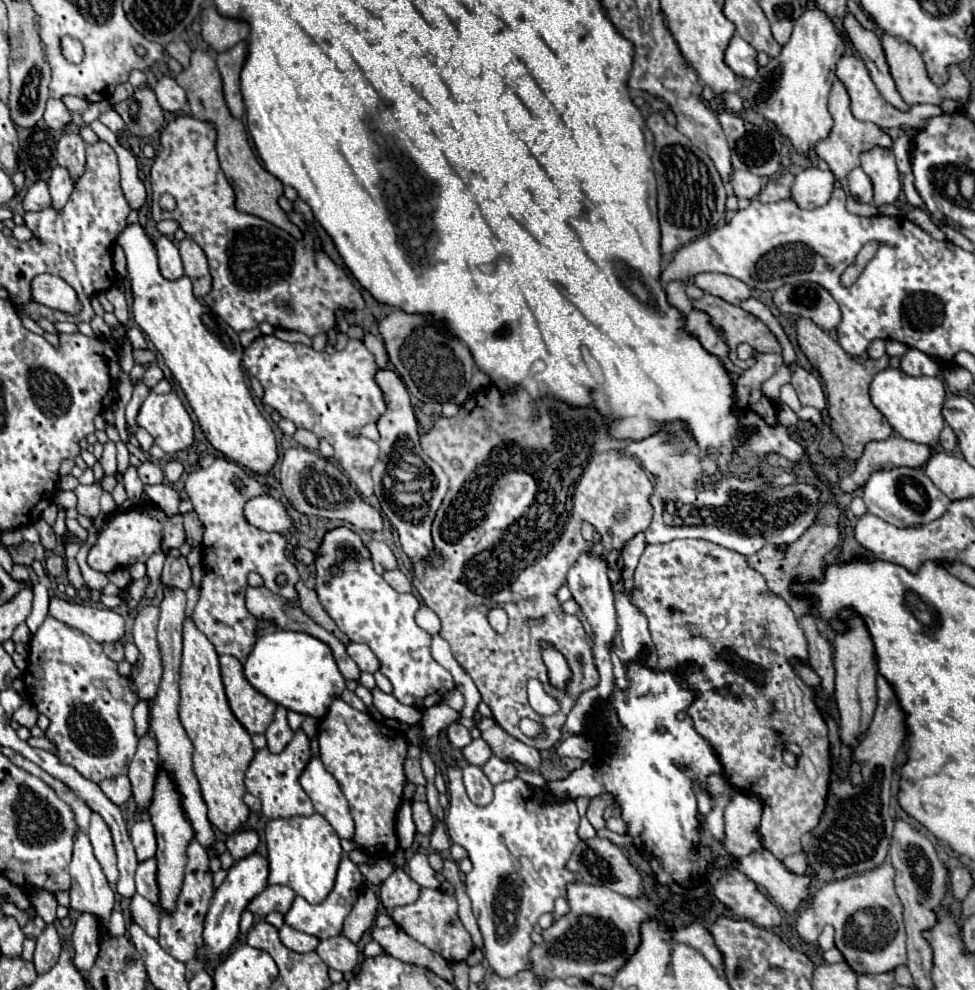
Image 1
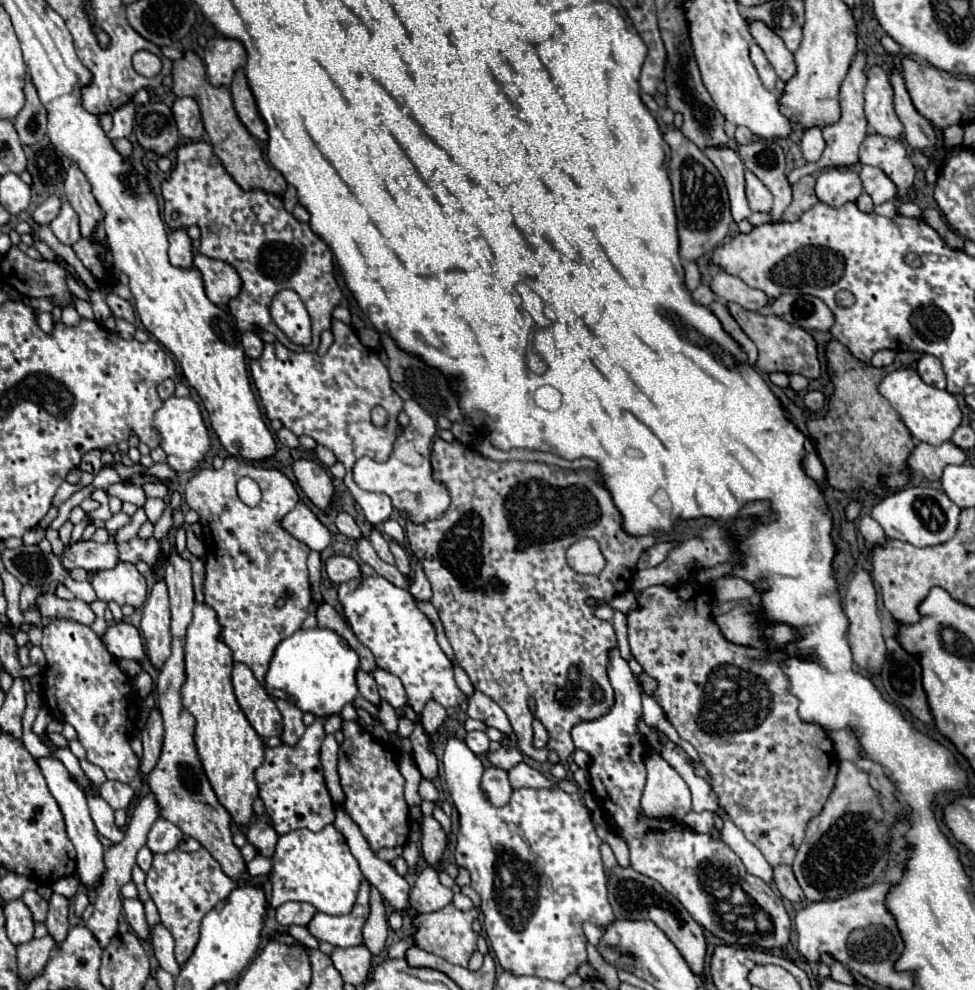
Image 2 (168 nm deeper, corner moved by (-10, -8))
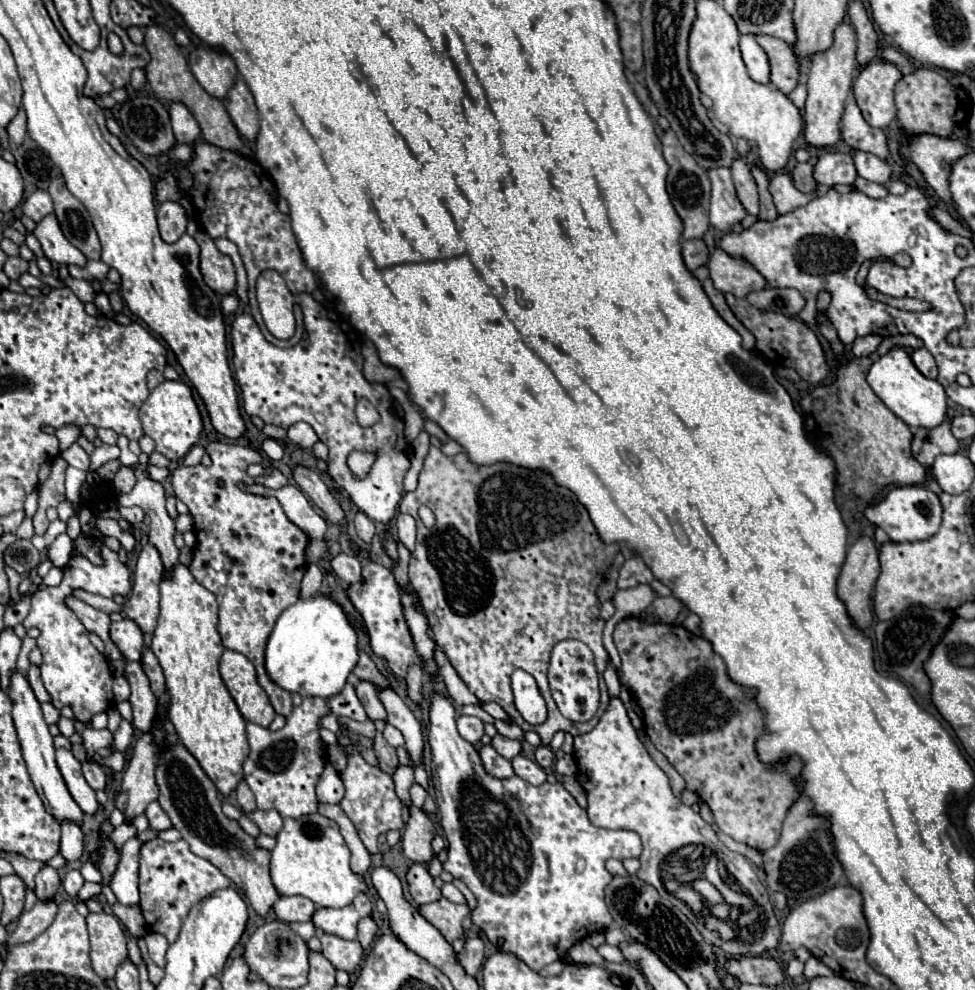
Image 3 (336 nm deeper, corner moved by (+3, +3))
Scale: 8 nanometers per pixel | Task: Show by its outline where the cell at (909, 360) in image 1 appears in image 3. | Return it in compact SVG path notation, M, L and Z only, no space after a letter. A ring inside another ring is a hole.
M924 347L916 349L916 351L912 353L912 361L914 361L916 369L918 369L924 377L928 377L928 379L936 379L936 375L938 375L936 361L934 361L934 357L928 353L928 349L924 349Z

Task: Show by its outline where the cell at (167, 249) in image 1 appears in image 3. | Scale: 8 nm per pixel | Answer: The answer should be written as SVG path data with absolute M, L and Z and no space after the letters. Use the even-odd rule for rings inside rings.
M166 201L158 207L158 229L166 243L176 243L186 231L186 213L180 203Z

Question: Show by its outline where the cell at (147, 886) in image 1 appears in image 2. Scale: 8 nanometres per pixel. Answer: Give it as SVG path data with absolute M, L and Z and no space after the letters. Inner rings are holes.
M175 848L165 854L155 854L151 870L147 872L147 890L159 910L161 924L165 924L175 938L175 958L179 964L193 954L203 916L213 910L217 902L225 900L225 896L229 896L235 888L237 882L223 874L219 862L205 848L197 852L181 852Z

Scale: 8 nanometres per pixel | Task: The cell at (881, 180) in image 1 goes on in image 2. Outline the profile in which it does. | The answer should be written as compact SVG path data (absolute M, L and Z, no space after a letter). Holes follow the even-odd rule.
M875 132L867 134L859 146L859 162L881 168L899 188L899 196L905 196L913 186L915 168L907 156L905 144L899 140L885 138Z

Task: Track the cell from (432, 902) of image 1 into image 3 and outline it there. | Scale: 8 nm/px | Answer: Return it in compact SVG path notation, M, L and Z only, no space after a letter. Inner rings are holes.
M438 899L426 905L418 907L420 915L432 923L448 943L454 943L456 939L464 937L464 929L462 929L462 919L470 913L470 907L466 903L456 905L448 899Z

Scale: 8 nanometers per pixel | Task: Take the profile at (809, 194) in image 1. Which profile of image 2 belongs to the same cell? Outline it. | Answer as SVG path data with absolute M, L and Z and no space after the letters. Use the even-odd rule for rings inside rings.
M829 168L817 178L815 192L821 202L829 206L841 206L861 196L863 184L853 168Z

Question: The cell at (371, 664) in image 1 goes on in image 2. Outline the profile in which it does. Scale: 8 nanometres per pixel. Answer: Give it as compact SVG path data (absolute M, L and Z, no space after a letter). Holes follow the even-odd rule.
M377 668L373 672L373 678L377 680L381 700L385 700L389 706L393 706L397 716L403 718L403 708L407 706L407 694L405 694L405 688L403 688L401 680L397 676L381 670L381 668Z

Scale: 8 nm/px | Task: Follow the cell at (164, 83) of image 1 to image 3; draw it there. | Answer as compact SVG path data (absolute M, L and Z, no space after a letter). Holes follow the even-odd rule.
M176 101L170 105L170 121L178 143L192 145L200 137L200 127L184 103Z

